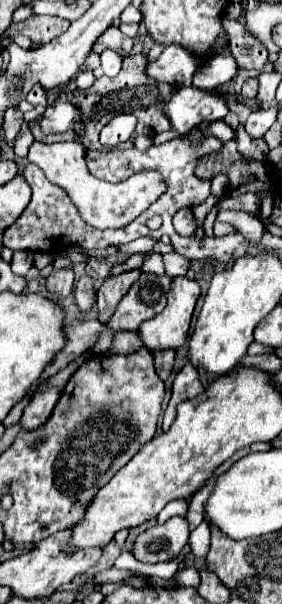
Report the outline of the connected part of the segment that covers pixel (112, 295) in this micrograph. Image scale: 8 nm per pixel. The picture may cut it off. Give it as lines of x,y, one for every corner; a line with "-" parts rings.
135,269
135,271
121,273
121,275
111,275
103,281
103,285
97,291
97,309
99,309
101,323
107,323
113,317
115,307
119,305
119,299
129,291
131,283
135,283
139,275
141,271

